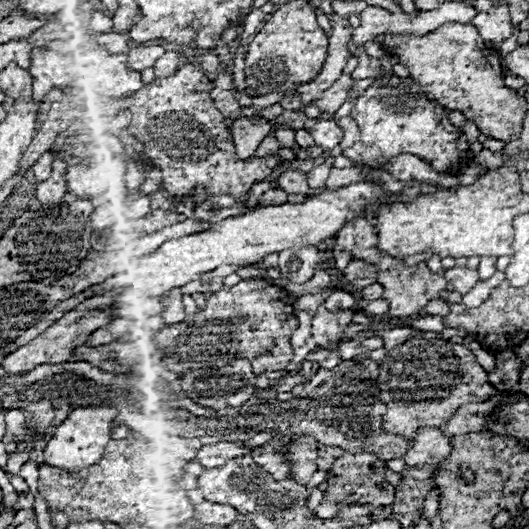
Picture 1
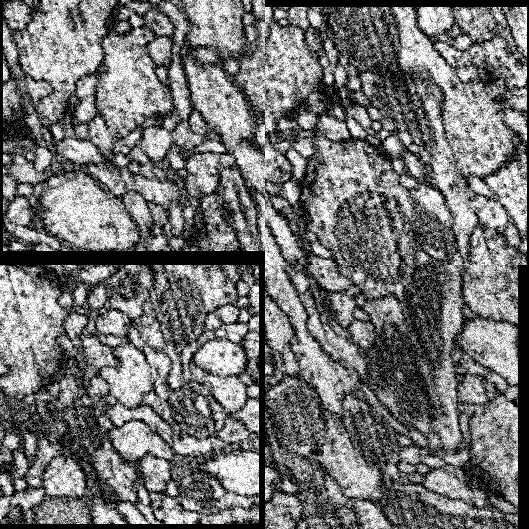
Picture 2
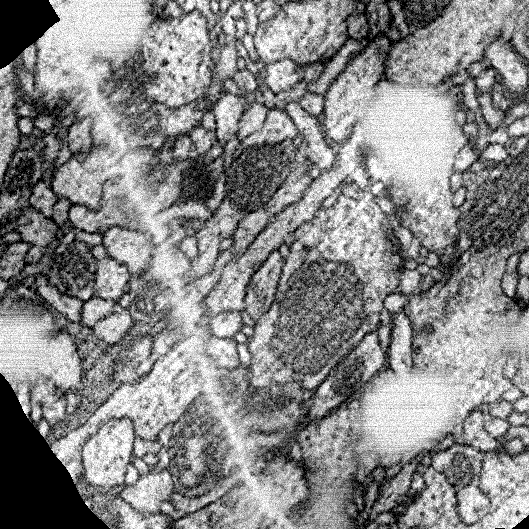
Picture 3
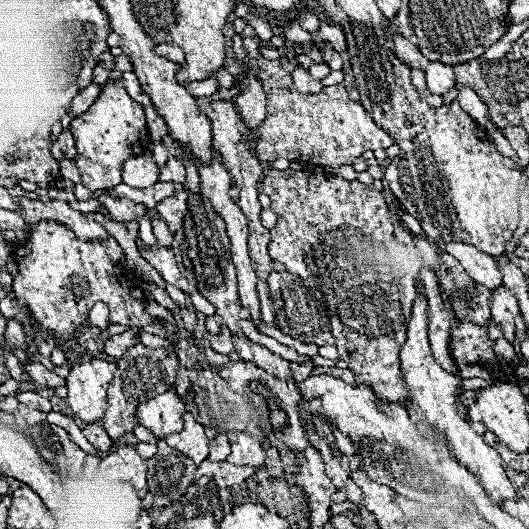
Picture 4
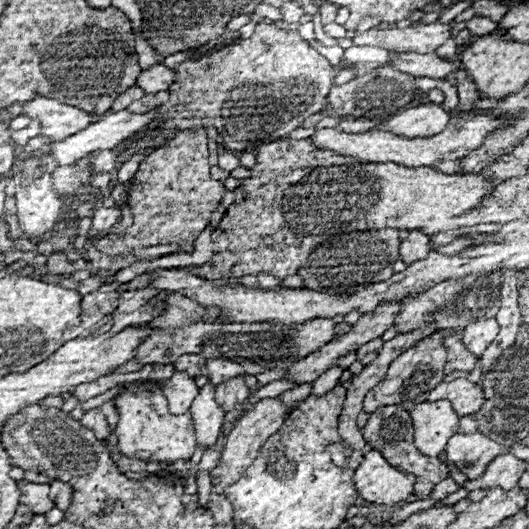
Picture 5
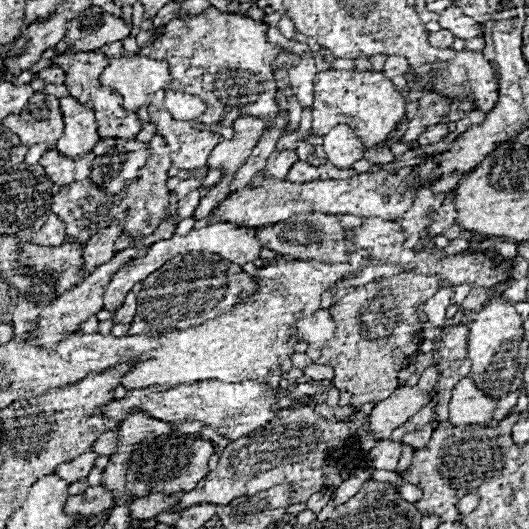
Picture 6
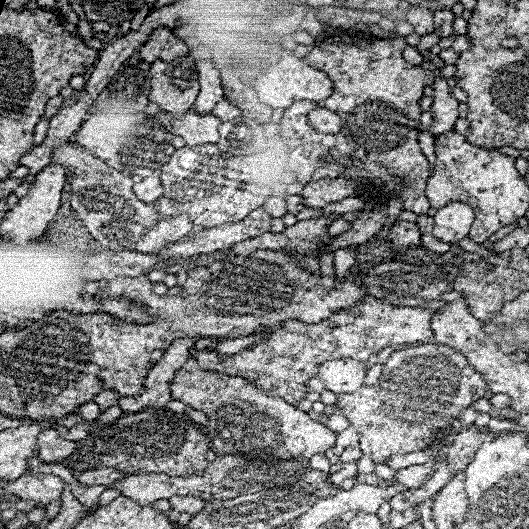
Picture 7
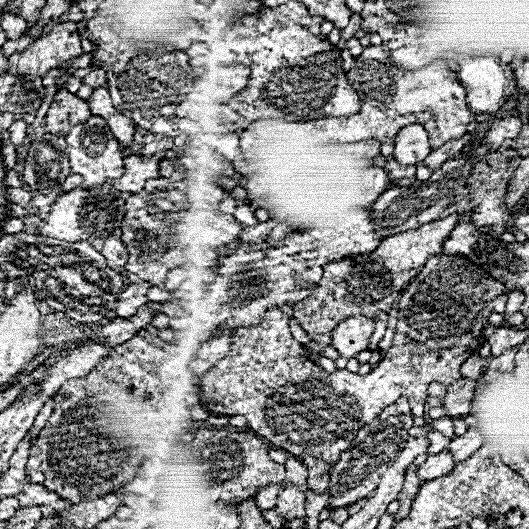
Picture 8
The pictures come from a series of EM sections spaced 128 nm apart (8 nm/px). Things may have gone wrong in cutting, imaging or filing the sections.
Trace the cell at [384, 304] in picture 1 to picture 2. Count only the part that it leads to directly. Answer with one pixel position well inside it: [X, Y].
[306, 147]

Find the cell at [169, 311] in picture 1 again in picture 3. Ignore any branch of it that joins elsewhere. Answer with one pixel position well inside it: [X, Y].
[260, 295]

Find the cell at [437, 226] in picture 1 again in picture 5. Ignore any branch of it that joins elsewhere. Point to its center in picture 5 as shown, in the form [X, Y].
[19, 320]

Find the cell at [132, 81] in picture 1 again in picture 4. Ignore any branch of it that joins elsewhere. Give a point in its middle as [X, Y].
[88, 383]

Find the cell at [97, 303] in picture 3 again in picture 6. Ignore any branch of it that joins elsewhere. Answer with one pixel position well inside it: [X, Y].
[84, 206]

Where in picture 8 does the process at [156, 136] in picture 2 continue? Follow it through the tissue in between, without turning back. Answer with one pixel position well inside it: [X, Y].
[411, 147]

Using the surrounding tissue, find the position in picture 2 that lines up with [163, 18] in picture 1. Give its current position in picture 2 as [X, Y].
[71, 344]

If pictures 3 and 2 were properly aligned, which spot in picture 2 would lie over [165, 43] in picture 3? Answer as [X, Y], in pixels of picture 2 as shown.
[72, 222]

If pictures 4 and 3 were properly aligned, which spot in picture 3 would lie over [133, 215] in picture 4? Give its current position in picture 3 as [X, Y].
[251, 91]

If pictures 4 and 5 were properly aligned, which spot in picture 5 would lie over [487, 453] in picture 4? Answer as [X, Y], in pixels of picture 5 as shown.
[525, 102]

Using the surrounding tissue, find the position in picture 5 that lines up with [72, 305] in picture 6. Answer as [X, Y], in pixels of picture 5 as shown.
[462, 261]

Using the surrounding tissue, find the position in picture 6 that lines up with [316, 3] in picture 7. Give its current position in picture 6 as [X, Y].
[134, 0]

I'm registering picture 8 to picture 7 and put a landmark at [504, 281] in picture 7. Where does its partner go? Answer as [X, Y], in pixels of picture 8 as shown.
[478, 179]

